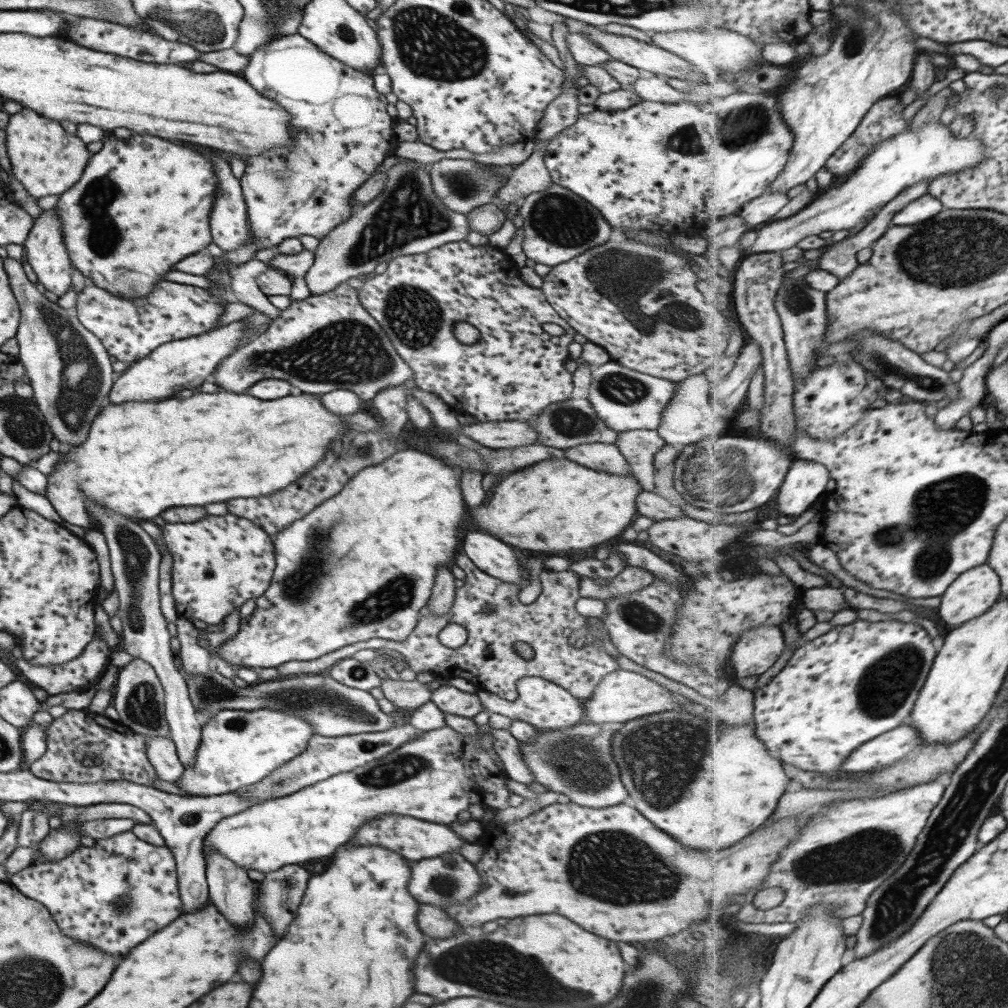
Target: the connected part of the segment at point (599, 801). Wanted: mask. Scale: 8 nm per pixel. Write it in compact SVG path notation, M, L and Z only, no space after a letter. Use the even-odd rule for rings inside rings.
M582 721L557 730L536 730L533 743L517 740L518 751L535 777L534 782L550 791L565 794L572 803L601 808L622 803L628 795L611 757L610 738L615 731L602 731L597 724Z

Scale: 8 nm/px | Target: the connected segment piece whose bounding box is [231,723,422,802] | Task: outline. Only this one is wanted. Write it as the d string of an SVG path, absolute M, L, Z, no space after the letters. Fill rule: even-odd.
M408 723L381 732L366 732L335 737L314 734L309 738L305 751L301 751L301 754L290 758L279 768L272 770L263 780L255 782L255 784L242 786L231 793L235 793L240 799L253 802L263 802L267 799L293 794L293 792L304 786L311 786L340 772L349 772L353 768L367 764L370 760L377 760L389 754L389 752L393 752L395 748L399 748L404 742L415 738L419 733L422 733L422 731L413 728Z

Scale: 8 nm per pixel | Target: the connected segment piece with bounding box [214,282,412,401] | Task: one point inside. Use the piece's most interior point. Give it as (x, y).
(327, 342)

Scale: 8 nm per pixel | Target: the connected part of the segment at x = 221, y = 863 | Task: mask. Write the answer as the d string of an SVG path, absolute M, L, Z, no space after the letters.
M213 851L204 858L204 875L208 886L208 899L212 905L226 918L231 925L249 928L253 922L255 909L255 892L259 883L250 881L246 870L225 858L221 853Z

